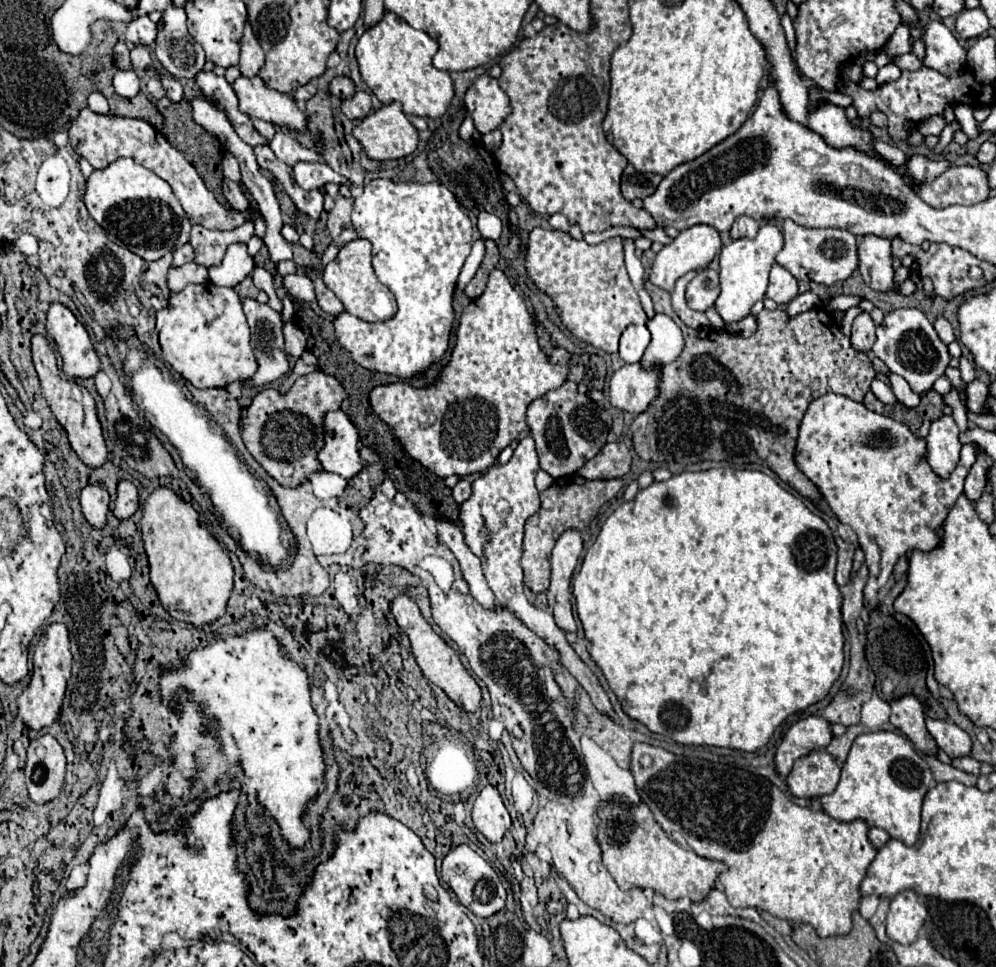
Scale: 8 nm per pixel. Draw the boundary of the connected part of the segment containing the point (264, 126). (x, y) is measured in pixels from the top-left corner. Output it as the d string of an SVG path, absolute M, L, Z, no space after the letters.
M254 118L252 122L254 122L254 128L256 128L256 130L258 130L258 132L260 132L260 134L262 134L262 136L268 140L268 142L274 138L276 128L274 128L272 124L268 124L266 120L260 120L260 118Z

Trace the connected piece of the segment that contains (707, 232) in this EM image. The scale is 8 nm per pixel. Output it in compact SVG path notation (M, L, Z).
M698 224L698 226L692 226L692 228L686 228L678 234L678 238L672 240L672 244L664 246L658 254L656 254L656 260L654 260L654 266L650 270L650 282L660 286L662 290L668 290L672 292L674 290L674 282L678 278L682 278L684 274L692 272L692 270L702 270L706 268L714 256L720 252L722 248L722 242L720 242L720 236L718 236L718 230L714 230L712 226L706 226L706 224Z

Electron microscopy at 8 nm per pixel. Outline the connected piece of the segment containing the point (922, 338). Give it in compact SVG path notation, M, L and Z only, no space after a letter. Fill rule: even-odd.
M916 308L894 310L884 316L884 322L876 326L876 342L872 346L876 358L880 358L890 372L900 374L916 394L928 392L934 382L944 376L944 370L950 364L948 346L938 338L932 322L924 316L924 312Z

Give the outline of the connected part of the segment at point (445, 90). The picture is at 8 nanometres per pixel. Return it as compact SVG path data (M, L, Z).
M386 12L376 26L362 34L356 46L356 58L364 82L382 104L392 104L396 100L402 102L402 108L408 116L440 118L446 114L454 98L454 84L448 72L436 70L432 66L432 56L436 50L438 44L434 38L422 30L414 30L396 14Z

